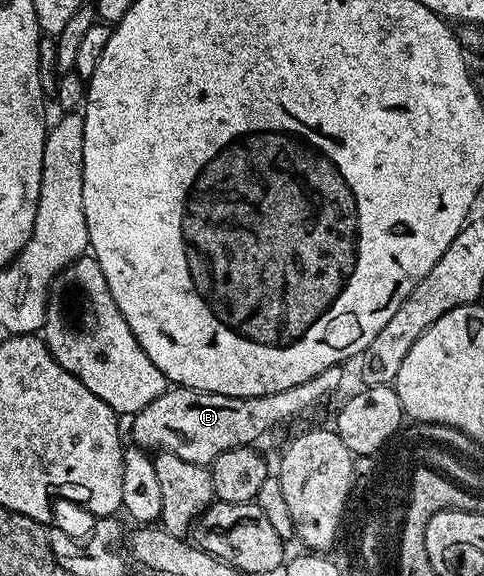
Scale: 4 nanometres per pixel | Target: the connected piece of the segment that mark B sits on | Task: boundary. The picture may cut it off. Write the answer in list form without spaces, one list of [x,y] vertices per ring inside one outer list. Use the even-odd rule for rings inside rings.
[[[339,365],[327,367],[327,371],[319,371],[319,375],[307,379],[307,383],[299,383],[295,387],[287,387],[287,391],[262,397],[232,397],[208,393],[202,389],[166,388],[165,393],[155,399],[155,403],[147,403],[147,407],[143,407],[143,411],[132,418],[132,444],[146,451],[174,453],[179,455],[179,459],[187,459],[187,463],[209,467],[223,452],[256,446],[256,441],[264,433],[307,412],[312,405],[340,387],[345,371]]]

